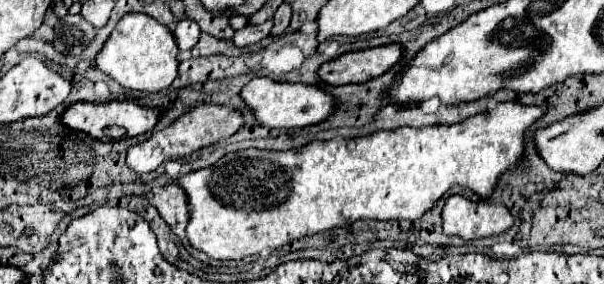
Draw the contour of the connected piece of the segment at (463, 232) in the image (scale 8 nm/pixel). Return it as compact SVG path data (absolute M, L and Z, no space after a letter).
M450 196L442 208L444 232L464 240L500 236L514 224L510 210L504 204L472 202L466 196Z

